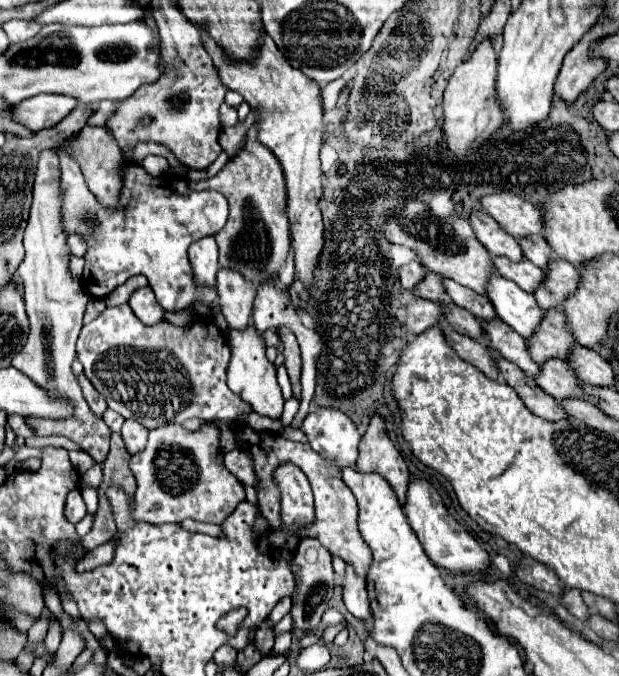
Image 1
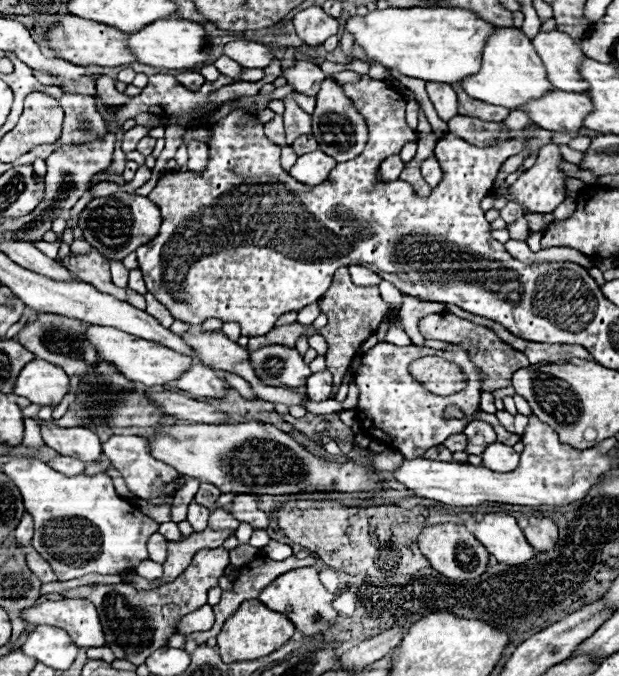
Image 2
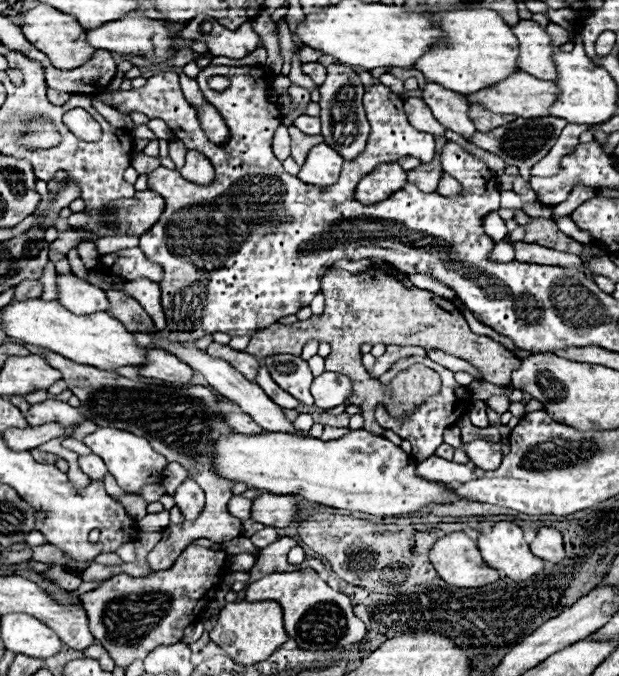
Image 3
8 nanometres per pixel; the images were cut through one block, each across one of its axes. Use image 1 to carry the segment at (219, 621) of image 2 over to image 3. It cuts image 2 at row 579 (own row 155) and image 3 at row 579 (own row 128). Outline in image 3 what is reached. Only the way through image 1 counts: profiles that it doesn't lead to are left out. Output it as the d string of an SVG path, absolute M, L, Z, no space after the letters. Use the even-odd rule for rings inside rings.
M280 538L280 540L272 542L270 546L262 548L260 554L258 554L258 558L256 558L256 564L254 564L254 572L256 574L252 574L252 570L250 570L250 580L244 584L244 588L250 582L260 580L268 572L290 572L290 570L296 571L305 568L312 568L314 570L314 564L319 559L307 557L305 561L297 565L290 565L286 562L286 554L288 554L288 550L294 544L296 544L296 540L292 540L292 538Z

